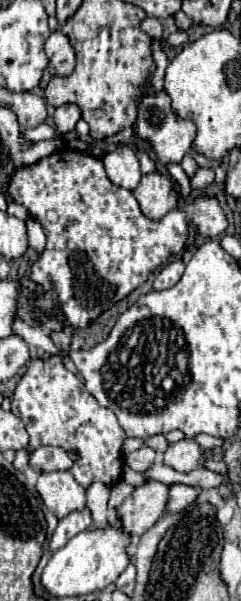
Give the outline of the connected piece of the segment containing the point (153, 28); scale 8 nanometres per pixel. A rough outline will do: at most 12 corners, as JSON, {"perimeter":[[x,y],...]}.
{"perimeter":[[145,18],[141,30],[151,38],[161,38],[163,26],[157,18]]}

